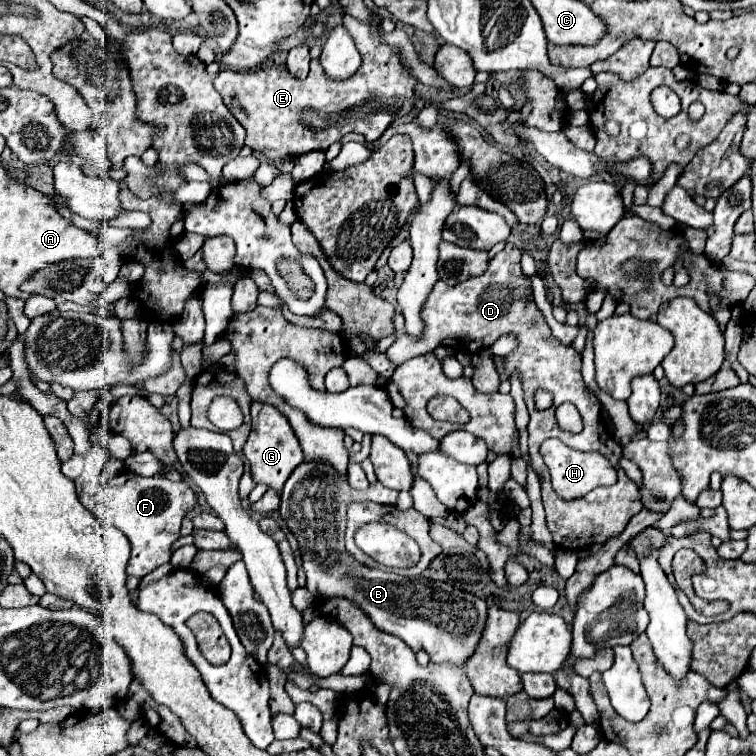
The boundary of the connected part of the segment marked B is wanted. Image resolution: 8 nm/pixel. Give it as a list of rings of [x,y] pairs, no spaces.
[[[302,461],[286,481],[280,499],[280,517],[298,539],[306,587],[314,597],[346,599],[354,603],[372,619],[376,629],[400,637],[414,651],[424,649],[432,663],[466,665],[486,627],[486,601],[422,575],[402,577],[358,563],[344,547],[346,509],[350,503],[366,503],[368,499],[366,493],[350,487],[346,475],[338,473],[330,463]]]

